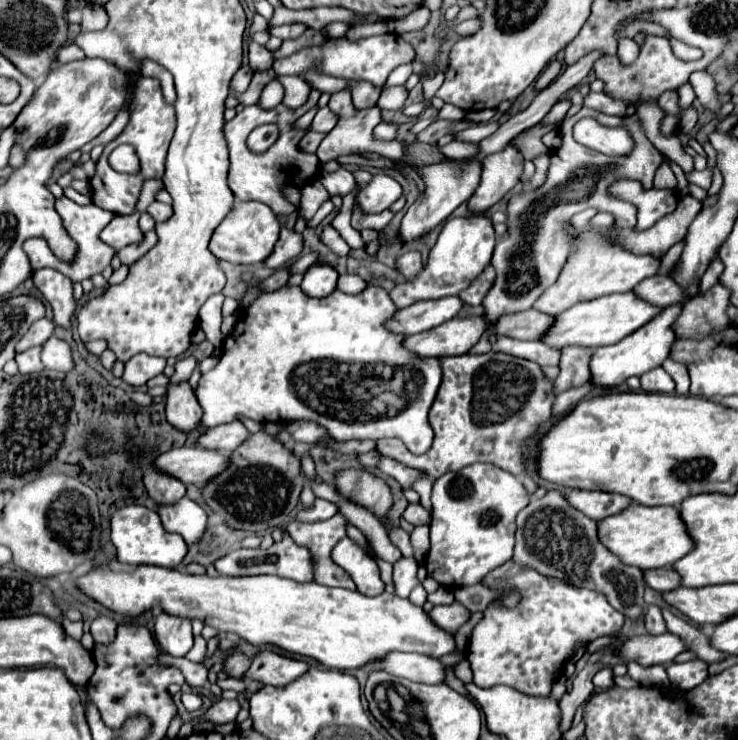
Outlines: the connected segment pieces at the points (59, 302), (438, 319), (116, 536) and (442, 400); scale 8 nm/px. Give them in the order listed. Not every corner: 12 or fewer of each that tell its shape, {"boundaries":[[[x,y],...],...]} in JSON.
{"boundaries":[[[51,268],[33,282],[51,304],[55,324],[69,328],[77,312],[73,282]],[[447,296],[399,308],[387,320],[395,334],[431,330],[457,316],[463,302]],[[125,506],[111,518],[123,564],[177,568],[187,544],[155,510]],[[503,352],[439,358],[431,478],[473,462],[515,476],[551,418],[553,380]]]}

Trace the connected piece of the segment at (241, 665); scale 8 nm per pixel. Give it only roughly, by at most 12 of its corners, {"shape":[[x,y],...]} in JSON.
{"shape":[[231,652],[225,662],[229,676],[241,676],[251,660]]}

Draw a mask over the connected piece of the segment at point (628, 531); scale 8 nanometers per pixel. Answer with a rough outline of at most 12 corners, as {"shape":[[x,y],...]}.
{"shape":[[631,504],[597,522],[629,566],[671,566],[693,546],[677,508]]}

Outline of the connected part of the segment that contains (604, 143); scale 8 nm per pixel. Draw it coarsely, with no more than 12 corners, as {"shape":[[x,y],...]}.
{"shape":[[595,118],[575,124],[573,136],[607,156],[627,156],[635,140],[627,126]]}

